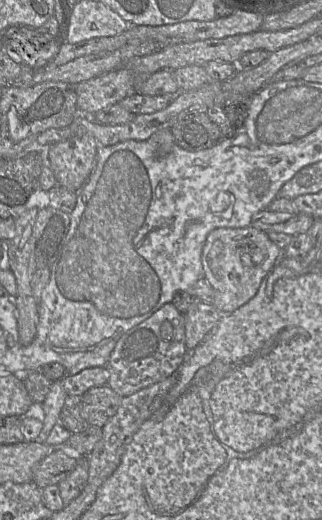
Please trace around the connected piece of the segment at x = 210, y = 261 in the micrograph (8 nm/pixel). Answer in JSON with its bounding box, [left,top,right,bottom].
[201,226,283,314]

